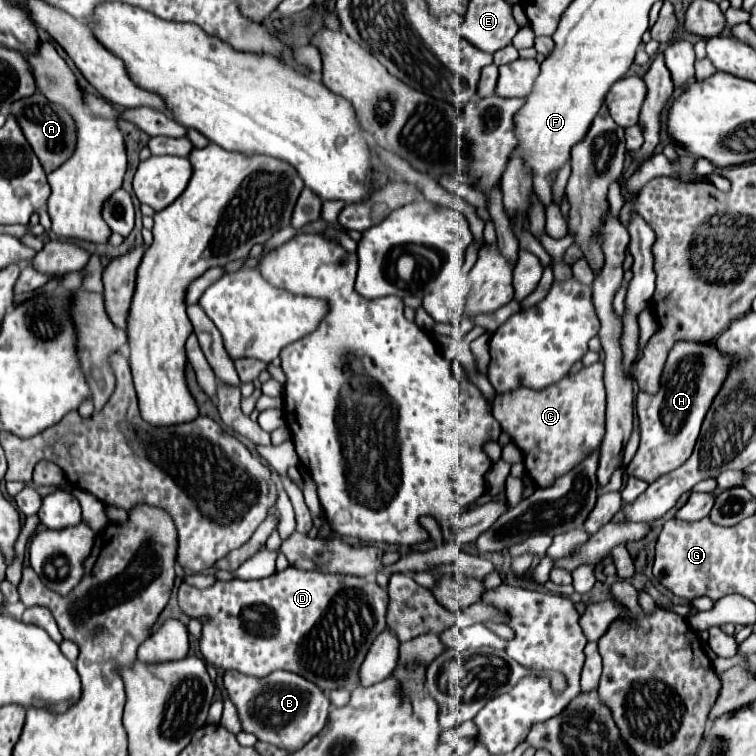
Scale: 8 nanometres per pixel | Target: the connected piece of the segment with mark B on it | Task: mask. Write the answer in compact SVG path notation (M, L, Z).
M226 671L224 687L230 701L236 705L242 731L256 735L258 741L290 753L306 745L328 721L330 699L322 693L322 689L318 689L318 685L290 671L272 671L266 677L250 677L236 671Z

